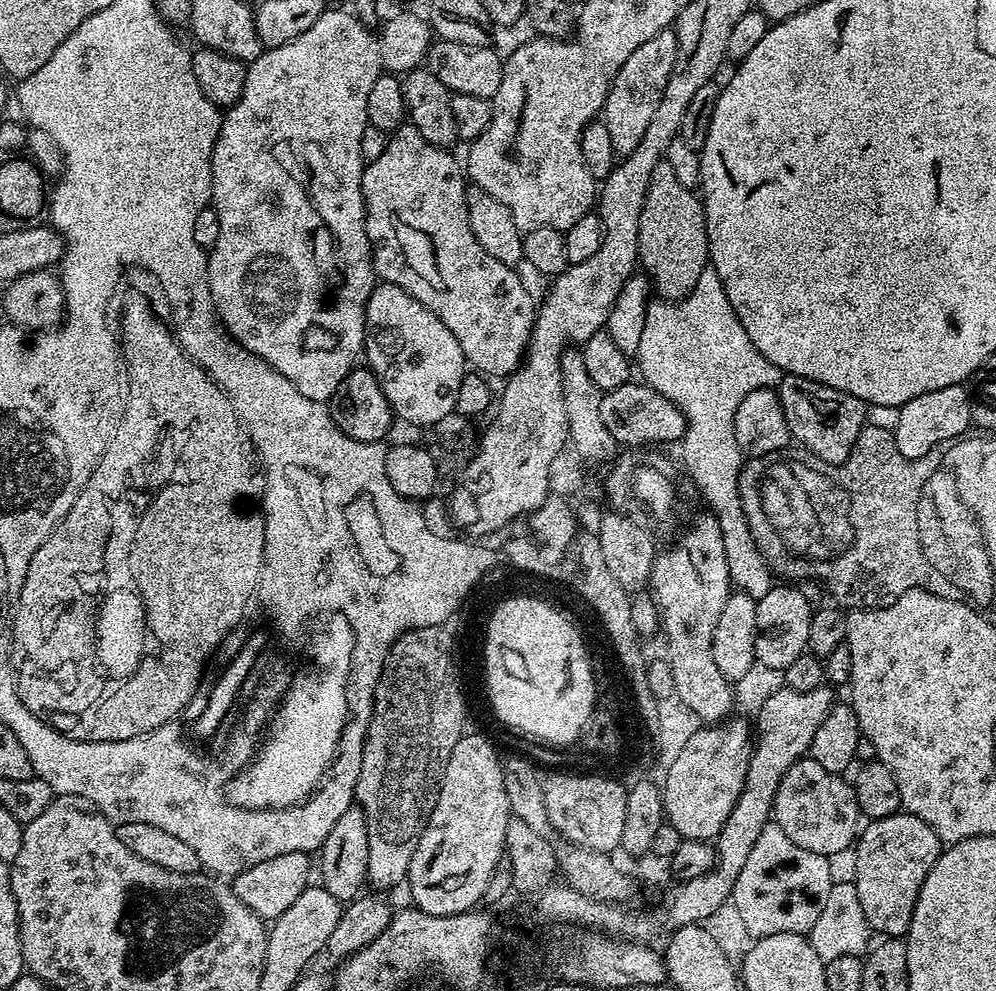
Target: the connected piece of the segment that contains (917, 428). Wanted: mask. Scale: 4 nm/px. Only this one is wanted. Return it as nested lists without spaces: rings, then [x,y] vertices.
[[[964,384],[942,386],[942,390],[918,394],[918,398],[910,398],[910,402],[900,405],[894,435],[903,456],[911,460],[922,458],[922,454],[930,454],[934,446],[963,437],[968,432],[968,423],[974,420],[974,408],[972,412],[972,400],[966,389]]]

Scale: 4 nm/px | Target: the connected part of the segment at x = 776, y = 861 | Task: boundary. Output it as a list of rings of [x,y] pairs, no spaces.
[[[769,822],[762,834],[758,834],[758,842],[754,842],[732,891],[731,903],[736,904],[741,926],[752,938],[770,934],[808,934],[821,916],[822,906],[834,883],[832,864],[829,857],[802,850],[802,846],[790,842],[782,826]]]

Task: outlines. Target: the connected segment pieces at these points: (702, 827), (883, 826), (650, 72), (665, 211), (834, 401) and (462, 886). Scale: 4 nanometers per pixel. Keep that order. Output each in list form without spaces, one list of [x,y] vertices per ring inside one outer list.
[[[729,718],[700,726],[688,737],[678,758],[667,765],[662,779],[664,815],[681,838],[686,840],[715,841],[726,818],[734,810],[744,789],[748,763],[752,757],[754,732],[744,720]]]
[[[898,811],[881,820],[873,820],[863,825],[854,845],[856,852],[856,876],[854,883],[862,911],[871,931],[884,938],[904,938],[914,914],[922,882],[926,874],[938,862],[942,851],[942,841],[922,818],[909,812]]]
[[[663,28],[654,38],[642,42],[612,79],[608,97],[604,103],[602,123],[610,130],[610,142],[614,142],[614,150],[621,157],[630,154],[634,146],[638,146],[650,118],[654,118],[654,110],[658,102],[662,102],[663,91],[666,90],[670,72],[674,70],[676,56],[676,34],[672,28]]]
[[[667,158],[654,166],[654,174],[650,174],[650,186],[646,190],[646,198],[642,206],[642,218],[638,218],[638,264],[646,273],[651,287],[661,301],[675,302],[681,296],[688,296],[694,286],[698,286],[698,278],[702,278],[702,270],[710,266],[708,254],[708,231],[706,230],[706,218],[701,197],[695,191],[682,182],[678,182],[674,170],[670,167]]]
[[[785,375],[778,391],[791,439],[795,443],[797,440],[807,455],[817,456],[827,464],[841,464],[850,458],[858,434],[866,427],[864,401],[854,398],[854,394],[846,394],[846,390],[834,390],[834,386],[801,376]]]
[[[466,734],[458,746],[454,746],[454,754],[450,754],[450,762],[446,762],[438,802],[418,842],[418,850],[414,850],[414,858],[410,858],[406,884],[412,887],[415,907],[427,910],[431,916],[456,916],[459,912],[473,911],[479,905],[476,903],[485,899],[490,878],[498,862],[506,856],[504,839],[510,811],[503,776],[502,760],[496,757],[496,748],[486,737]]]

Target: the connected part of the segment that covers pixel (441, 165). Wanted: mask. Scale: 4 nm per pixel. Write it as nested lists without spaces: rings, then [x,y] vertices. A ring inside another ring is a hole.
[[[405,122],[389,135],[388,145],[386,150],[382,150],[382,155],[367,161],[362,178],[362,194],[364,195],[364,221],[368,231],[368,241],[372,244],[372,266],[376,269],[377,277],[383,283],[393,284],[406,290],[406,294],[410,294],[415,300],[422,302],[422,306],[426,306],[443,322],[446,330],[450,330],[450,334],[454,334],[454,338],[458,338],[458,346],[462,346],[465,361],[475,371],[489,378],[495,378],[495,376],[504,378],[515,372],[525,359],[528,344],[532,341],[532,327],[536,324],[538,304],[537,301],[532,301],[532,296],[528,293],[527,286],[520,281],[519,271],[516,268],[498,262],[498,258],[490,258],[490,254],[486,254],[486,250],[482,250],[482,246],[478,246],[478,238],[474,238],[474,230],[470,230],[470,218],[466,210],[466,198],[468,197],[466,176],[462,171],[461,161],[459,164],[451,156],[452,154],[449,149],[439,148],[426,142],[426,138],[422,138],[422,134],[418,134],[418,130],[411,122]]]

